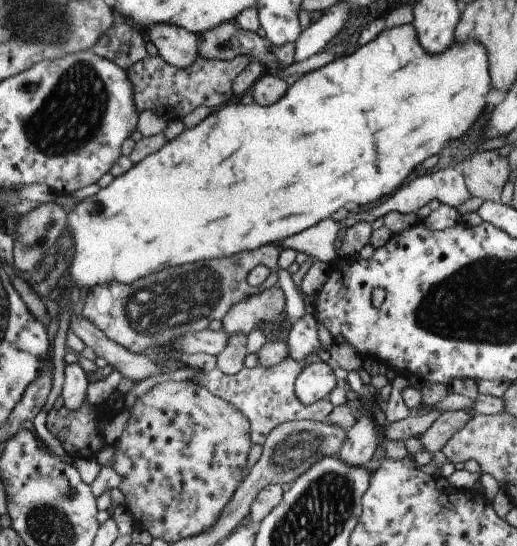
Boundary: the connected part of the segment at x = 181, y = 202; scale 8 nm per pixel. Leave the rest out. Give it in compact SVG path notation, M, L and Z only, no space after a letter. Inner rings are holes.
M413 24L395 26L383 30L375 40L371 40L365 46L359 46L357 50L349 50L341 58L335 58L333 62L325 64L323 68L303 74L299 80L295 80L287 92L271 106L259 106L259 104L247 104L241 106L237 100L221 106L219 112L211 112L201 124L197 124L191 130L181 132L175 140L171 140L161 152L145 158L141 164L133 166L127 174L121 178L115 178L105 190L99 190L95 196L85 198L79 208L69 214L69 224L73 228L75 240L77 240L77 256L71 266L71 276L75 286L87 288L91 292L93 286L105 284L109 280L117 280L123 284L131 284L143 276L149 276L153 272L165 270L169 266L179 264L195 264L197 260L211 260L211 258L229 258L237 256L239 252L251 252L259 246L267 244L279 244L281 240L301 234L301 230L319 224L321 220L329 220L333 212L337 212L347 202L365 206L371 204L383 196L393 194L401 188L401 182L411 174L411 170L421 164L425 158L433 154L441 154L447 142L459 140L479 118L479 114L485 110L485 96L493 88L491 74L489 74L489 52L479 40L465 40L463 44L451 44L439 54L429 54L419 44L417 32Z

